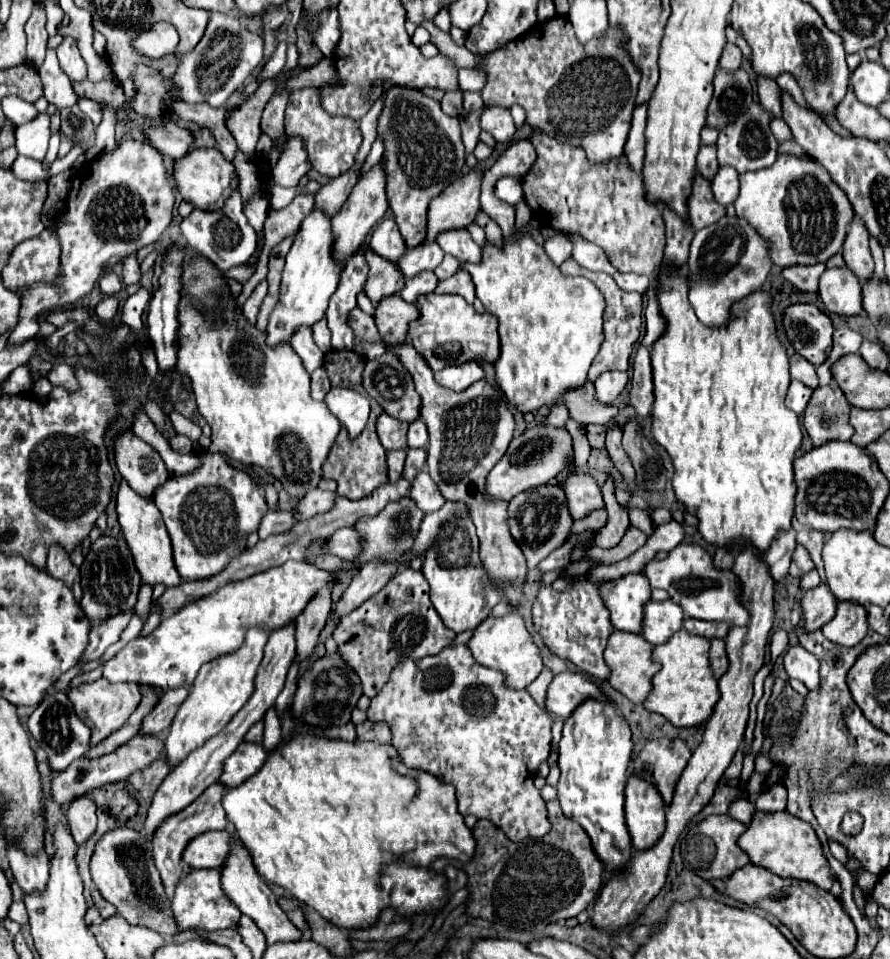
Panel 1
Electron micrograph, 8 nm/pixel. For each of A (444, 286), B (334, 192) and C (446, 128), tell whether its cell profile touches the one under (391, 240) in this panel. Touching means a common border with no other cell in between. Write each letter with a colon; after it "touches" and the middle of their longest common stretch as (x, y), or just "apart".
A: apart
B: apart
C: touches (399, 232)

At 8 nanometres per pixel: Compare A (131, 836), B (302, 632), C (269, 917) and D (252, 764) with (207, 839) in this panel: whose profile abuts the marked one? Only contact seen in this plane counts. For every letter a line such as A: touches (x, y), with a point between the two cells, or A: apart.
A: apart
B: apart
C: touches (229, 851)
D: apart

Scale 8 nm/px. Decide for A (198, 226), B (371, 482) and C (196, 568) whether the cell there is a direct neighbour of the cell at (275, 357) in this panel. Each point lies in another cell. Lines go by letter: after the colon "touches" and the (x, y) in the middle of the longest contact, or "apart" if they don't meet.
A: touches (207, 258)
B: touches (328, 452)
C: touches (222, 454)

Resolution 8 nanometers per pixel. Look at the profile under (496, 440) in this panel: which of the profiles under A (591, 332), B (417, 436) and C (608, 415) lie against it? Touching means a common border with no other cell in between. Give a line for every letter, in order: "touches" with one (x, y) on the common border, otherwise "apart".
A: touches (505, 396)
B: touches (426, 431)
C: apart

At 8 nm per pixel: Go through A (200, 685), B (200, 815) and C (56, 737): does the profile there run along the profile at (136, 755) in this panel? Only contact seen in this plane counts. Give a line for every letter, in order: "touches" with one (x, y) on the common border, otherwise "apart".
A: touches (164, 748)
B: apart
C: touches (72, 762)

